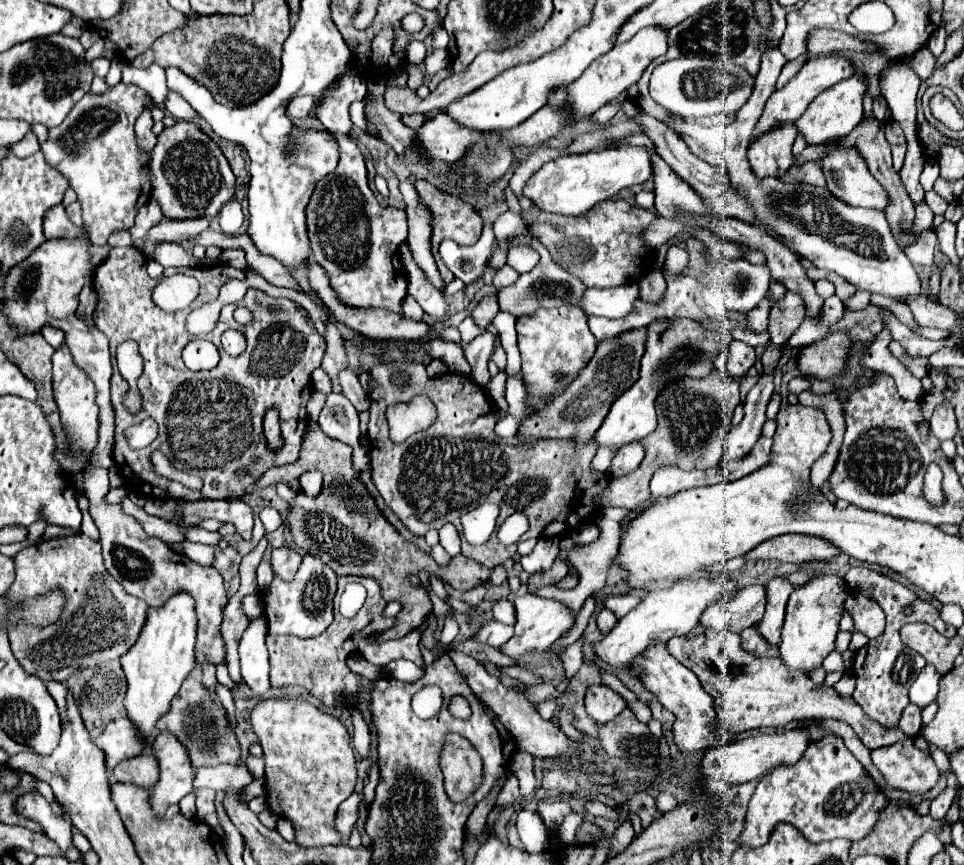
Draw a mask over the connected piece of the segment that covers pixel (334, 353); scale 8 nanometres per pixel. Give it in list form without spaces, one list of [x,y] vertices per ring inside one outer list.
[[[334,324],[326,326],[326,344],[328,344],[328,348],[326,348],[326,354],[322,360],[322,368],[328,370],[330,378],[336,378],[336,394],[342,394],[338,374],[348,368],[348,358],[344,352],[344,338],[340,336],[340,332]]]

